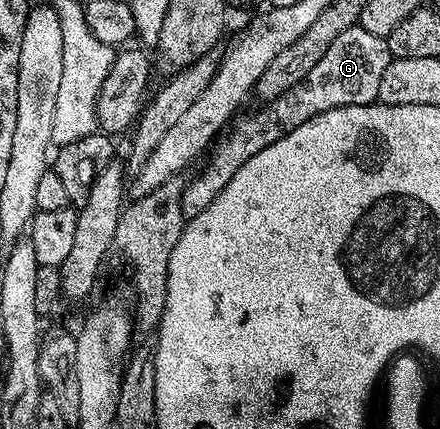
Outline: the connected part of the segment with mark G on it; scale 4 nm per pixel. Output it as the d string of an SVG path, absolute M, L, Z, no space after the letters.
M359 26L342 30L342 34L338 34L338 38L330 42L330 50L322 54L318 66L314 66L310 74L306 74L293 88L286 90L275 100L260 106L253 116L238 121L236 125L233 123L215 141L210 152L212 157L209 158L204 172L198 173L189 184L183 185L180 201L185 217L202 214L202 210L206 210L206 206L210 206L210 202L218 198L226 182L230 182L230 178L238 174L238 166L254 158L258 150L270 146L275 140L294 130L294 126L302 126L302 122L310 122L310 118L326 110L377 103L380 98L378 86L382 86L382 74L386 74L386 66L390 66L391 61L392 55L385 37Z

